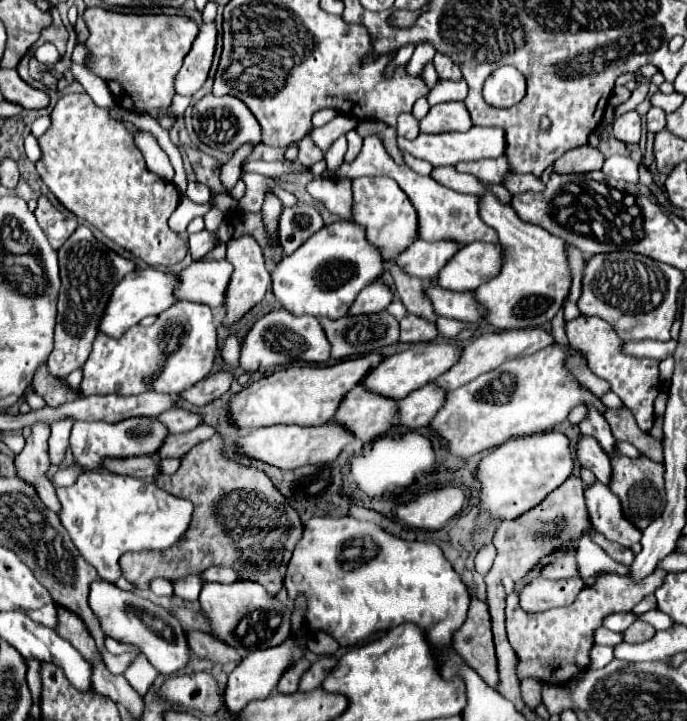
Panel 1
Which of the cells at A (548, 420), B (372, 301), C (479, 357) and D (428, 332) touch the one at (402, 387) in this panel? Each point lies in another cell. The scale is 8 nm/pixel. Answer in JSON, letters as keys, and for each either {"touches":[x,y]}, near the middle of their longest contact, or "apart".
{"A":{"touches":[415,390]},"B":"apart","C":{"touches":[453,365]},"D":{"touches":[425,341]}}

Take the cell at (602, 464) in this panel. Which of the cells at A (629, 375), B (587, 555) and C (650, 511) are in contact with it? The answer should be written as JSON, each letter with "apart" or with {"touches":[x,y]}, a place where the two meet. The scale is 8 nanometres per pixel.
{"A":"apart","B":"apart","C":{"touches":[611,470]}}

